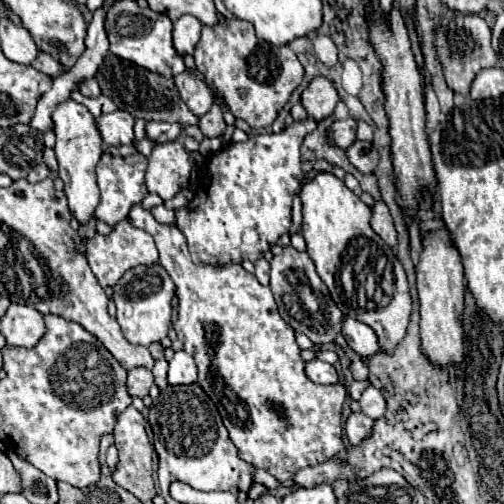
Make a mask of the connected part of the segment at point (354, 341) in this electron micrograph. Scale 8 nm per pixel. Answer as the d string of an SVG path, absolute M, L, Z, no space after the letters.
M344 318L342 322L342 336L346 338L348 346L358 352L360 356L374 356L380 346L378 346L378 338L374 334L374 330L370 330L370 326L354 320L354 318Z

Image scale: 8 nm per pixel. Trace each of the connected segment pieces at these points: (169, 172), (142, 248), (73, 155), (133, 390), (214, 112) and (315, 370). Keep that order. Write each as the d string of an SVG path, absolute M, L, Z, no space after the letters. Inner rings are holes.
M178 142L158 144L148 158L146 186L150 194L158 194L162 200L174 198L188 186L192 162L186 148Z
M124 220L124 222L114 226L112 234L108 234L108 236L96 234L96 236L88 238L86 258L88 258L88 264L90 264L92 272L96 274L98 282L100 282L100 286L106 288L106 286L114 286L118 282L118 278L128 268L132 268L136 264L154 264L154 262L158 262L158 250L156 250L154 238L150 238L148 232L144 232L140 228L134 228L134 226L128 226L128 220Z
M66 100L62 106L58 106L52 114L54 120L54 132L56 132L56 158L60 164L60 178L66 182L64 192L68 196L68 206L74 218L78 218L82 222L82 228L78 230L78 234L84 240L84 228L88 224L88 220L94 214L94 208L100 202L100 190L96 184L96 164L102 156L102 138L98 134L94 116L90 114L90 110L74 100Z
M138 366L128 372L128 392L132 396L140 396L140 398L148 396L148 390L152 384L154 384L154 376L144 366Z
M214 104L214 106L210 108L210 112L204 114L204 116L200 118L198 126L200 126L202 134L208 136L208 138L220 136L220 134L226 130L226 122L224 122L224 118L222 118L222 110L220 110L220 106Z
M312 360L306 364L306 374L316 384L336 384L340 382L340 376L332 364L326 364L322 360Z

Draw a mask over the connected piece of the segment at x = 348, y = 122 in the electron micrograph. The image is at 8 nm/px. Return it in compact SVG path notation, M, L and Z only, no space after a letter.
M348 116L346 120L334 120L328 130L328 142L334 148L346 150L356 140L356 120Z

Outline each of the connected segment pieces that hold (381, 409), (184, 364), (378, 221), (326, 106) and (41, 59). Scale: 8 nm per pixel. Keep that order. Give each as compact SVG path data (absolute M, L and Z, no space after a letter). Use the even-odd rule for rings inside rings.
M374 386L366 388L362 392L362 398L360 398L360 408L362 408L362 413L366 416L370 416L372 420L378 420L384 416L386 412L386 400L382 396L382 392Z
M184 350L176 352L174 358L170 360L168 382L170 384L192 384L192 382L196 382L194 358L190 354L186 354Z
M376 202L376 206L372 208L372 228L374 232L388 244L388 246L396 246L398 244L398 234L394 228L394 220L390 216L390 210L384 202Z
M324 76L314 78L308 84L308 88L302 92L302 106L308 114L308 118L312 118L316 122L332 116L338 102L340 102L340 96L338 96L334 84Z
M38 54L38 58L32 62L32 66L44 74L50 74L52 78L60 76L60 72L62 72L62 64L48 54Z

